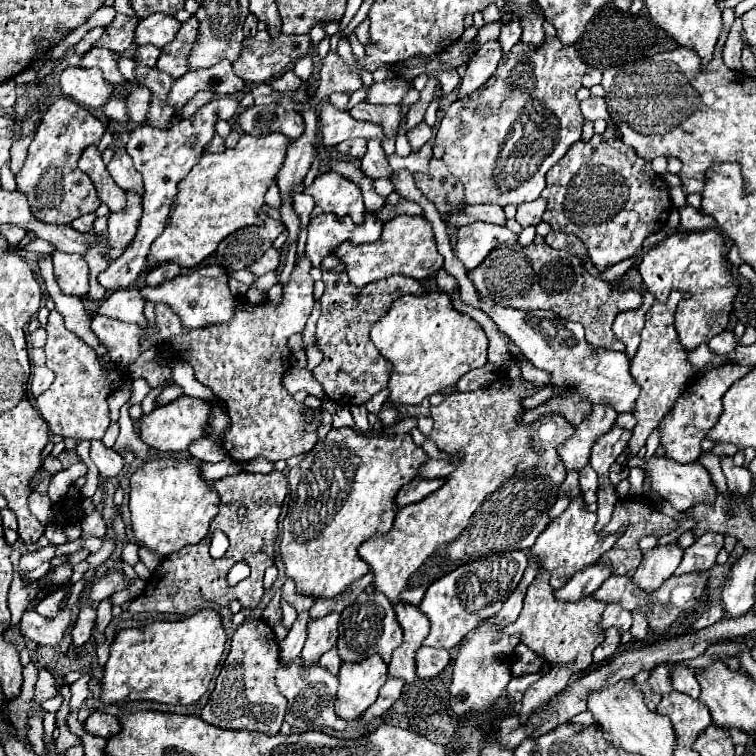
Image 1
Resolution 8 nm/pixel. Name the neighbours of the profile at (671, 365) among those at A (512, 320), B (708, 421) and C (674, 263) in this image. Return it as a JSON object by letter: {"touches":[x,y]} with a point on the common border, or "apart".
{"A":{"touches":[635,383]},"B":{"touches":[672,405]},"C":{"touches":[674,313]}}

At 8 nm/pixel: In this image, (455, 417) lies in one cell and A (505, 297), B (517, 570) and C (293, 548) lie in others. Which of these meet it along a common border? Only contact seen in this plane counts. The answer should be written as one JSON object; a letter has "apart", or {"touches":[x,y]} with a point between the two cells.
{"A":"apart","B":{"touches":[468,562]},"C":{"touches":[371,536]}}

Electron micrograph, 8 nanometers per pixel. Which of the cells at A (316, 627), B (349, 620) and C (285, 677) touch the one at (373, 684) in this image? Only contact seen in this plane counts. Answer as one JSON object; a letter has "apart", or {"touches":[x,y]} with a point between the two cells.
{"A":"apart","B":{"touches":[367,659]},"C":{"touches":[335,700]}}

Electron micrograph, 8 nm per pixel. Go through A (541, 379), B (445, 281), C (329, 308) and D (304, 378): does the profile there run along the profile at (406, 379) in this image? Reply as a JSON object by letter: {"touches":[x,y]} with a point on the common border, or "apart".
{"A":"apart","B":{"touches":[446,294]},"C":{"touches":[378,321]},"D":"apart"}

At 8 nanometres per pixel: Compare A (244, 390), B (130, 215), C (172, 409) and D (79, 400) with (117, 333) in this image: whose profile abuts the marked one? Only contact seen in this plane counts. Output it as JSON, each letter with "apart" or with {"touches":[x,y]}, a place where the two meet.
{"A":{"touches":[127,322]},"B":"apart","C":"apart","D":{"touches":[118,364]}}

